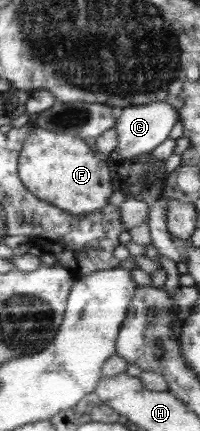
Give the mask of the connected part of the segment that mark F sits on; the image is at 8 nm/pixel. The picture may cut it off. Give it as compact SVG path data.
M33 127L29 129L29 146L21 154L21 180L37 198L69 212L86 215L108 204L113 194L112 180L105 158L91 149L85 139L69 133L57 133Z

